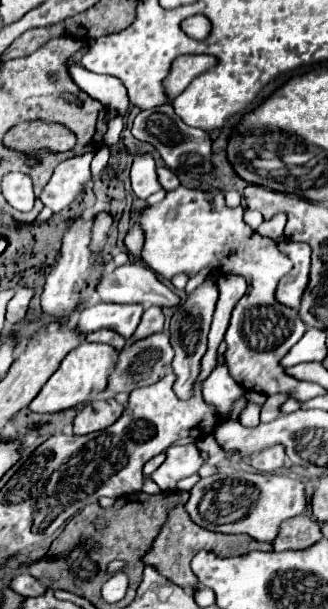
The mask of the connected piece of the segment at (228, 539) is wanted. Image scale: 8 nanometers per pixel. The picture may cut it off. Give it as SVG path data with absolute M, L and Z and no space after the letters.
M178 505L172 513L170 513L170 519L168 523L162 527L160 535L154 539L154 545L152 549L146 553L144 561L146 565L154 567L156 571L160 571L166 579L170 579L172 583L180 585L182 589L190 589L190 591L196 591L198 589L198 579L196 575L192 573L190 569L190 561L192 557L200 551L200 549L212 549L214 553L222 555L222 557L232 557L232 555L244 555L248 551L272 551L272 543L260 543L248 535L222 535L222 533L212 533L212 531L206 531L202 527L198 527L190 515L186 515L186 509L182 505Z

